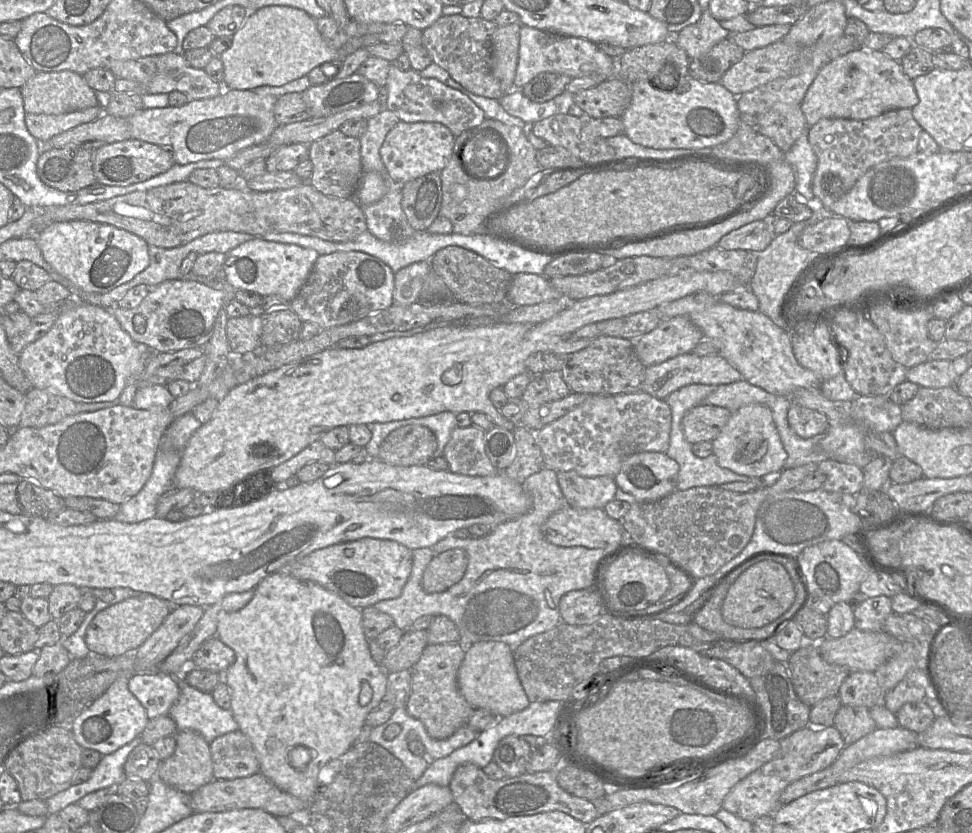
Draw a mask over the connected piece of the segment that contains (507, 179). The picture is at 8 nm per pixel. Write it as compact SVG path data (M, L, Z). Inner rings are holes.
M485 118L483 122L461 133L454 140L452 155L447 165L440 171L442 202L439 216L447 218L453 227L453 232L461 235L479 233L480 224L485 215L500 203L506 203L506 198L540 170L536 159L537 150L527 140L523 129L504 124L495 119ZM482 130L495 131L505 143L505 169L494 178L474 178L464 169L461 153L465 144Z

